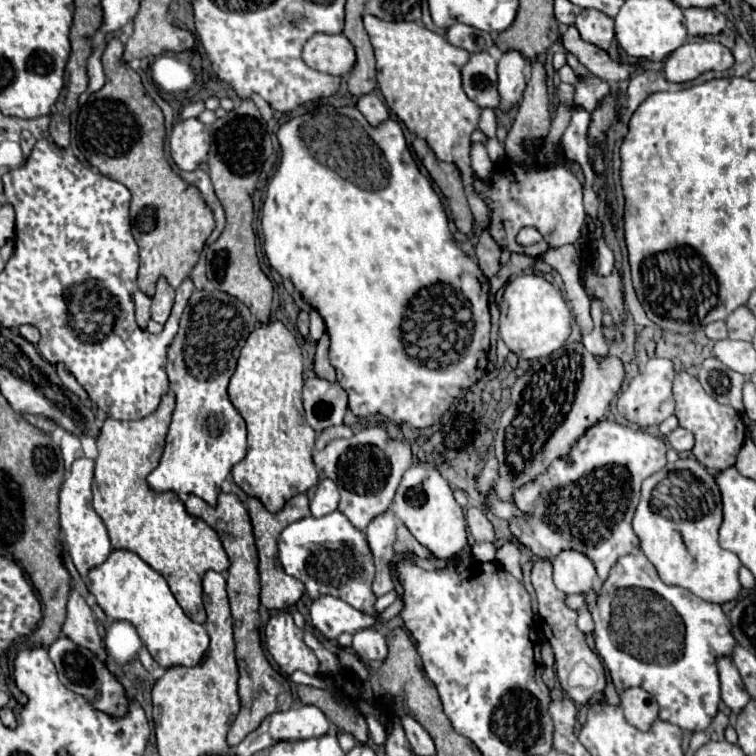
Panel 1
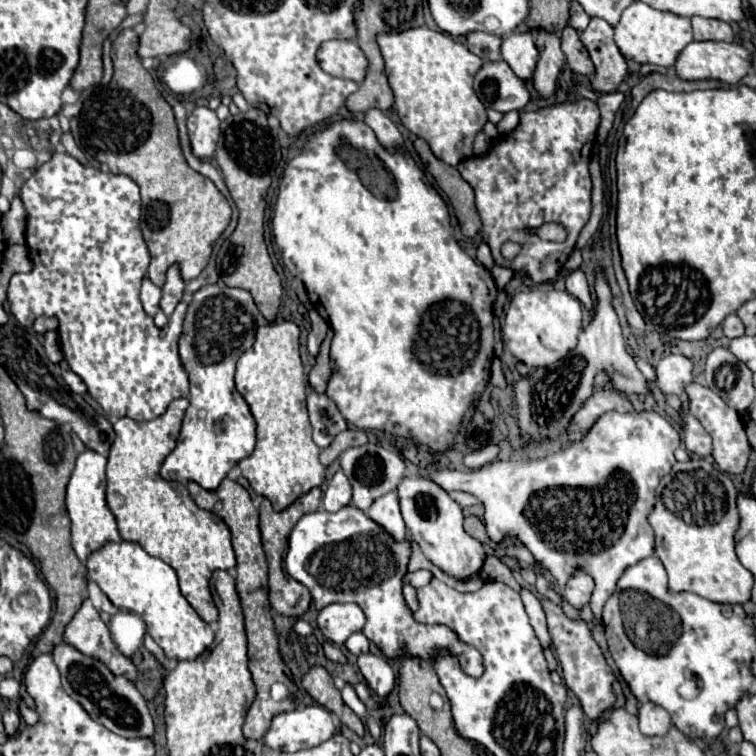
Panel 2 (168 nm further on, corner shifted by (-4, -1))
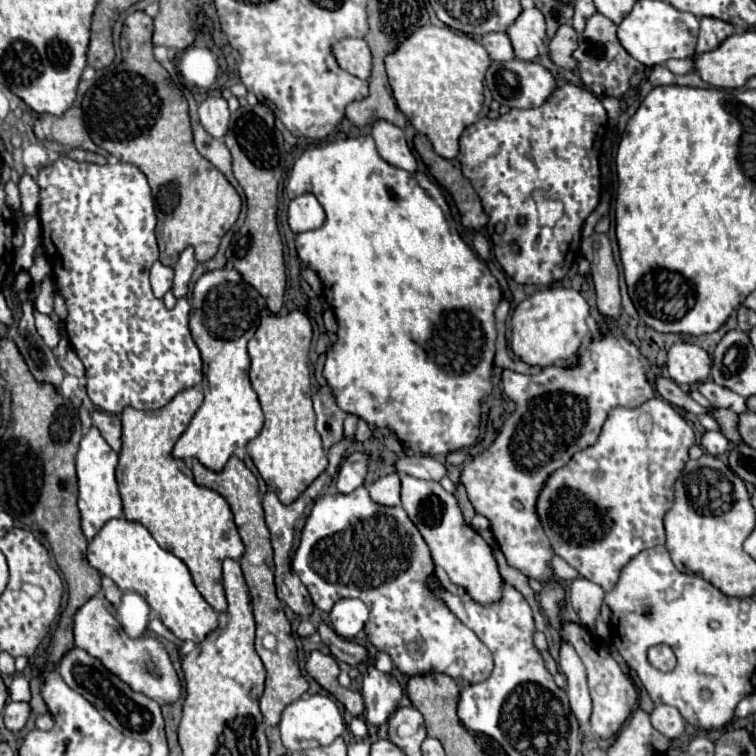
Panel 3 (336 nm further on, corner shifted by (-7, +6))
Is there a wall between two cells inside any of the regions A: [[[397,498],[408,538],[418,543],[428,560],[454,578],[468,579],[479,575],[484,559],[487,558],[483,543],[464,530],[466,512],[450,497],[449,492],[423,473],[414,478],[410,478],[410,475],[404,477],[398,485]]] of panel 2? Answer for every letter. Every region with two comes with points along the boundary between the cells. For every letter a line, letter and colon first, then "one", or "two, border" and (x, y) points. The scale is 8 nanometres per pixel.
A: one

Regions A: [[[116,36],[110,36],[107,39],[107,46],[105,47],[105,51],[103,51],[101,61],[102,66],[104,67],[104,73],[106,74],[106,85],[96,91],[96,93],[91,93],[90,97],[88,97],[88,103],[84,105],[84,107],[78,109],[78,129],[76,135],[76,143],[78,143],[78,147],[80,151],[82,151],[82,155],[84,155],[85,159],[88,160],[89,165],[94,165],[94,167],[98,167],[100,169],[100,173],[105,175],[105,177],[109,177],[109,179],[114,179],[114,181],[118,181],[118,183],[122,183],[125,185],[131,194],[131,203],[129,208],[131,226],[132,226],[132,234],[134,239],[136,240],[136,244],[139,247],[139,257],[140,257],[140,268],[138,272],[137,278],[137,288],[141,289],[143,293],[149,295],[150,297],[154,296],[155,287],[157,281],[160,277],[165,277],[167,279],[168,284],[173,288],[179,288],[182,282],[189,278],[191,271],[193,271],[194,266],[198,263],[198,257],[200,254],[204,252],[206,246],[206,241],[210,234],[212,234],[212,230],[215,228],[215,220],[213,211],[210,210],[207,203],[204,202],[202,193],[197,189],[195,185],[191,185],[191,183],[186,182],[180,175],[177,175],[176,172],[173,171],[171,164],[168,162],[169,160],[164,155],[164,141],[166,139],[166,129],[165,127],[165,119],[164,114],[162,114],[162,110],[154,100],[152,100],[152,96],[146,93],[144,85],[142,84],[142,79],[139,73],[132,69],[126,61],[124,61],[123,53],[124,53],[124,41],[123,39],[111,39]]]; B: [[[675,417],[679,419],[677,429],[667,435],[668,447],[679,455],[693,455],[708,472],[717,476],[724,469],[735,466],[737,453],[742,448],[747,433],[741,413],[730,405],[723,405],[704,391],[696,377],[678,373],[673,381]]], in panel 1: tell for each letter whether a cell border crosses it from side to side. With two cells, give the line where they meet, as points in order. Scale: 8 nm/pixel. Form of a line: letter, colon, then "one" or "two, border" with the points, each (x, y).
A: one
B: two, border (679, 426), (687, 428), (694, 438), (690, 454)

